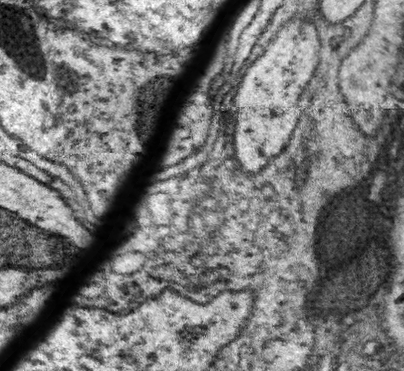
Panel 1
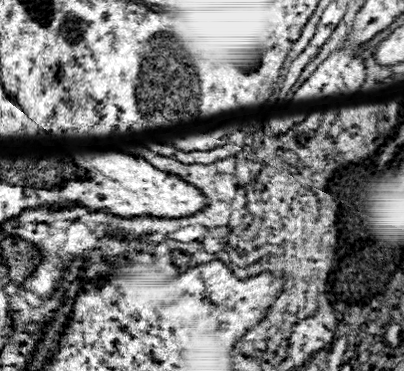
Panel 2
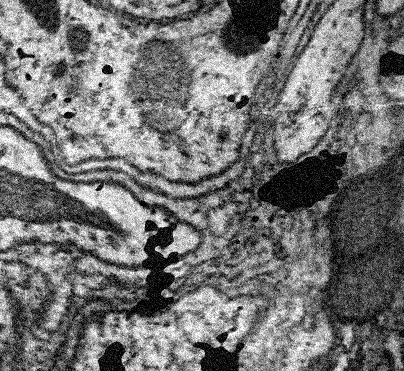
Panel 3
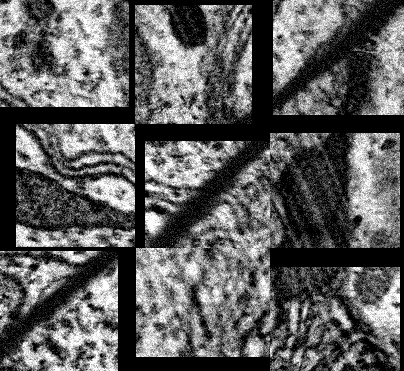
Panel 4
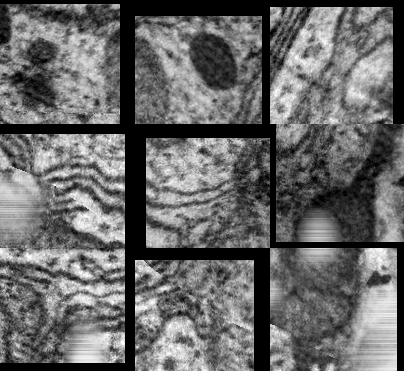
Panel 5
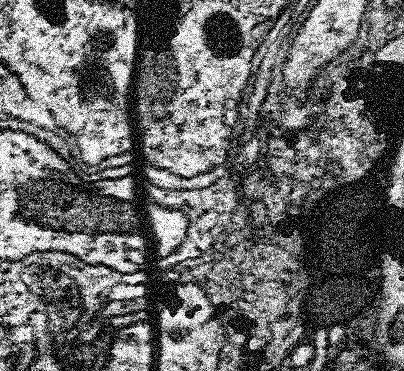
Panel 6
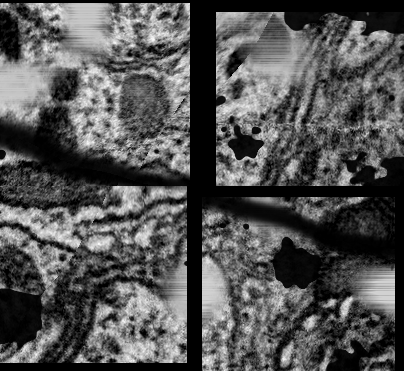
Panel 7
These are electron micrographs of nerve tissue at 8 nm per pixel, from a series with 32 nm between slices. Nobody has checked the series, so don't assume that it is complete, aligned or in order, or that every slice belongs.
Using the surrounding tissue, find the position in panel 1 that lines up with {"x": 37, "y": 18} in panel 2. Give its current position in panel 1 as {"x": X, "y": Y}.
{"x": 30, "y": 70}

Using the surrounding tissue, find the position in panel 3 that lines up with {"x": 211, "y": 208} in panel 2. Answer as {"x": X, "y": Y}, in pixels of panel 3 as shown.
{"x": 200, "y": 245}

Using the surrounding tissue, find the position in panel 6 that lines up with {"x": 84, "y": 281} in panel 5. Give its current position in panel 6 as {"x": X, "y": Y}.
{"x": 124, "y": 269}

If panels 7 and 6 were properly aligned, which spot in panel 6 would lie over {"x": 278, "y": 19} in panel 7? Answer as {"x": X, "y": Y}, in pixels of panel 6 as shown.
{"x": 233, "y": 17}

